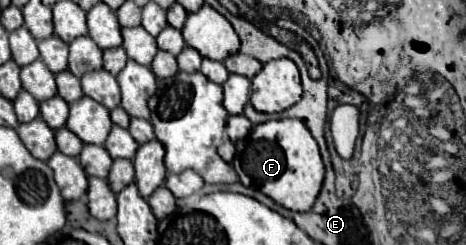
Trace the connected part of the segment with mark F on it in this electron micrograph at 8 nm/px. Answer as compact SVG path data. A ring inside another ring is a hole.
M279 118L255 124L233 164L241 184L261 190L265 196L293 212L311 210L325 174L317 142L309 134L307 126L297 122L297 118Z

